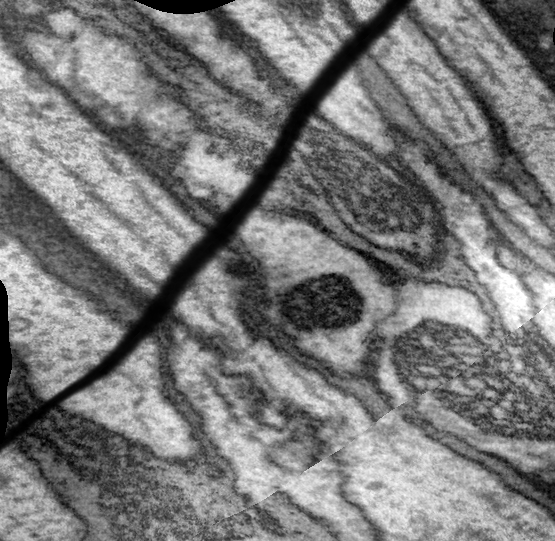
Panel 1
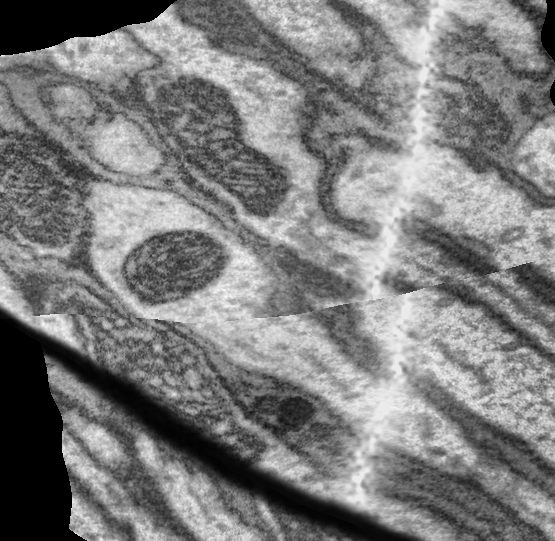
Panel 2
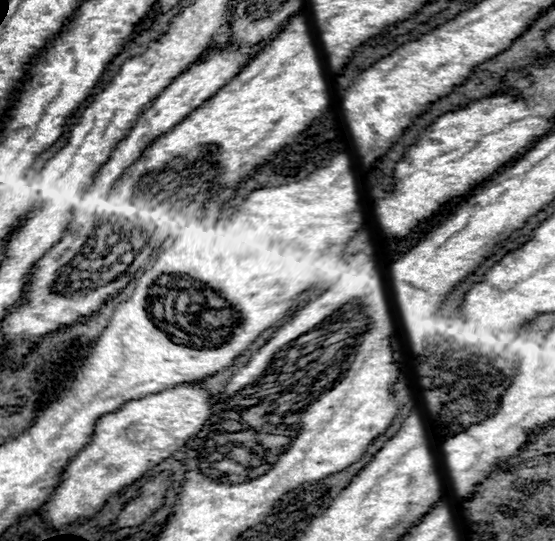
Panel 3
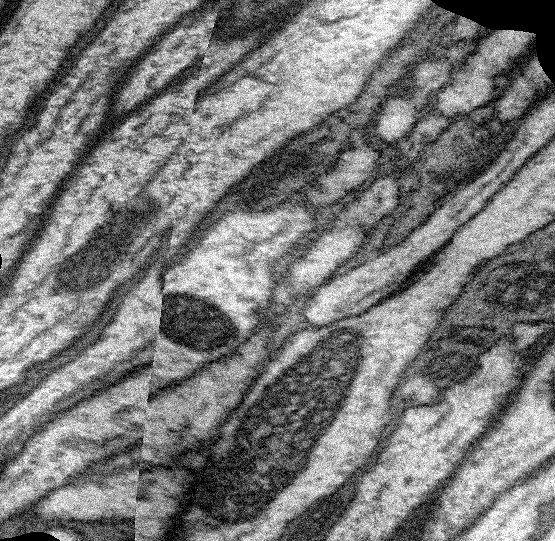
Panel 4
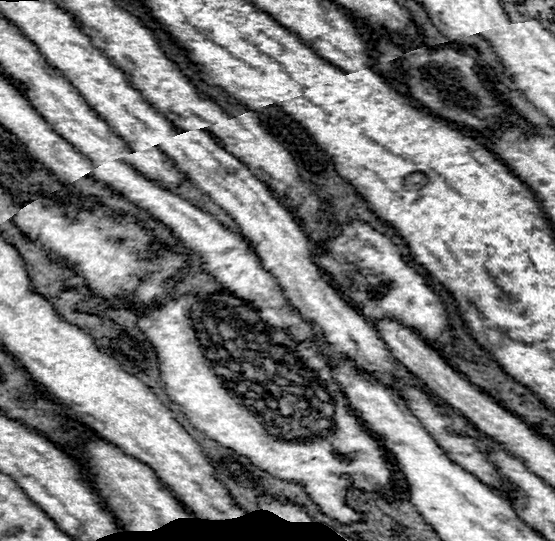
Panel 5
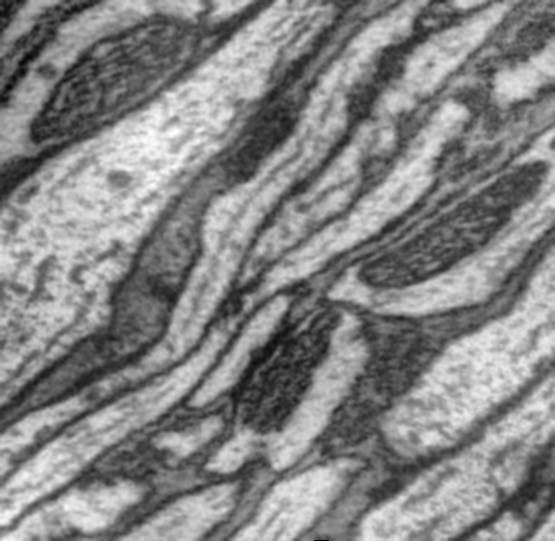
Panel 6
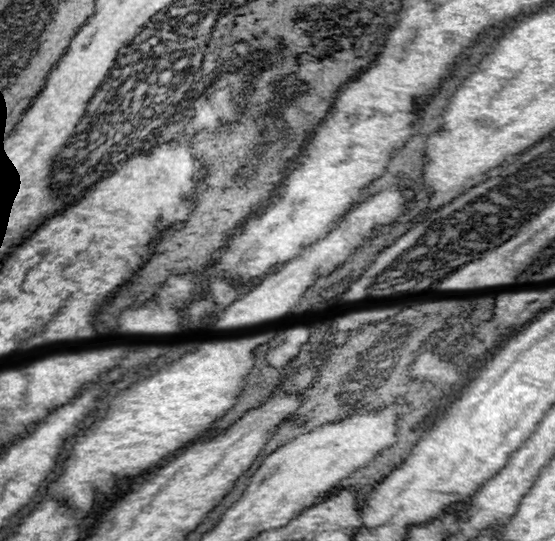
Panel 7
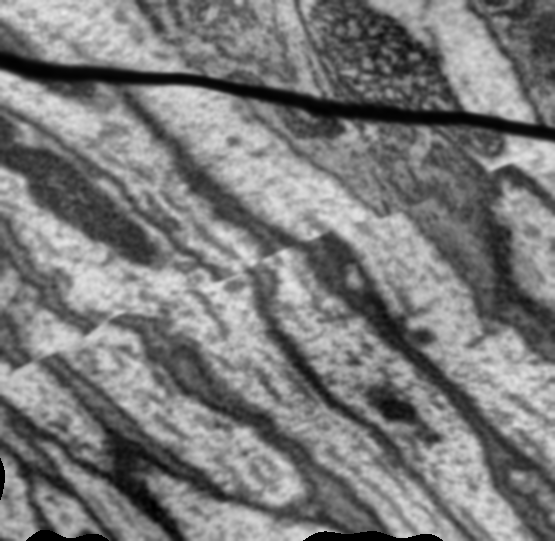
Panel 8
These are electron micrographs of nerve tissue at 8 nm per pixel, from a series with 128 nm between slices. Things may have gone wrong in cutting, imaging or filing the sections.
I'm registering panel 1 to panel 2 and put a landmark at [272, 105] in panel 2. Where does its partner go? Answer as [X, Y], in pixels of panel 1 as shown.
[210, 448]

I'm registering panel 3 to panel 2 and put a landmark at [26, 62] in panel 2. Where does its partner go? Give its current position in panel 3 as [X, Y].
[72, 515]

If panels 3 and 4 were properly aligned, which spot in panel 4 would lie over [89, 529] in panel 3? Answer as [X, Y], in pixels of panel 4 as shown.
[64, 500]

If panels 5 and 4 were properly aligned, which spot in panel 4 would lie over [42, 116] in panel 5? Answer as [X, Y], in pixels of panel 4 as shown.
[498, 140]

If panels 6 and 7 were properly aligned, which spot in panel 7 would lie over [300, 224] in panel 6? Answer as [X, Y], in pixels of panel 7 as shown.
[317, 231]

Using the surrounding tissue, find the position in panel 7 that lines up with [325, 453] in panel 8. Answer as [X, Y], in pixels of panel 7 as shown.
[236, 457]

